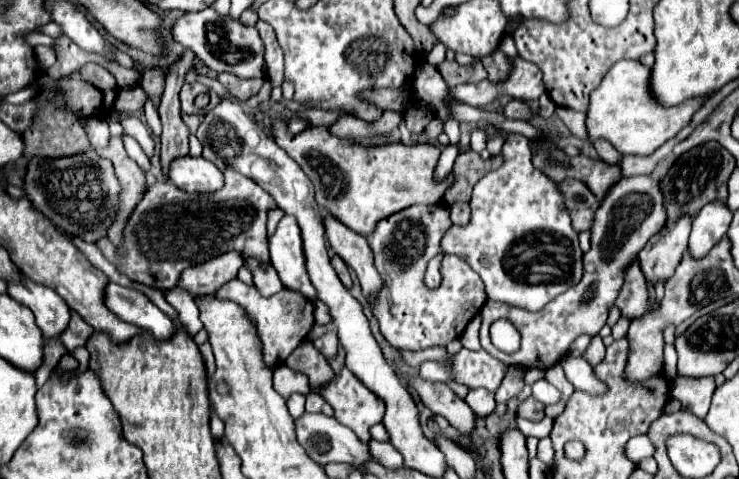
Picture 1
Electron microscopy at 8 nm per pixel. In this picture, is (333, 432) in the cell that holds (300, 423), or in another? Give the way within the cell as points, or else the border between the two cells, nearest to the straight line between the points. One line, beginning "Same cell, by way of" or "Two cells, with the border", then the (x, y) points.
Same cell, by way of (332, 430)

